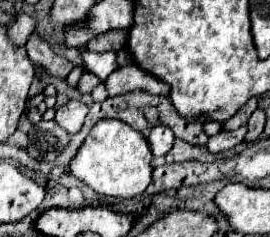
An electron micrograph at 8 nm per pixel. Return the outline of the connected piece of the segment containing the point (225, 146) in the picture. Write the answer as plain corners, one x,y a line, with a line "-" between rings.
242,126
242,128
238,128
238,130
234,130
234,132
226,132
226,130
222,130
220,134
216,134
216,136
212,136
210,140
208,140
208,150
210,152
226,152
226,150
230,150
230,148
234,148
234,146
238,146
240,142
244,142
244,136
246,136
246,126

